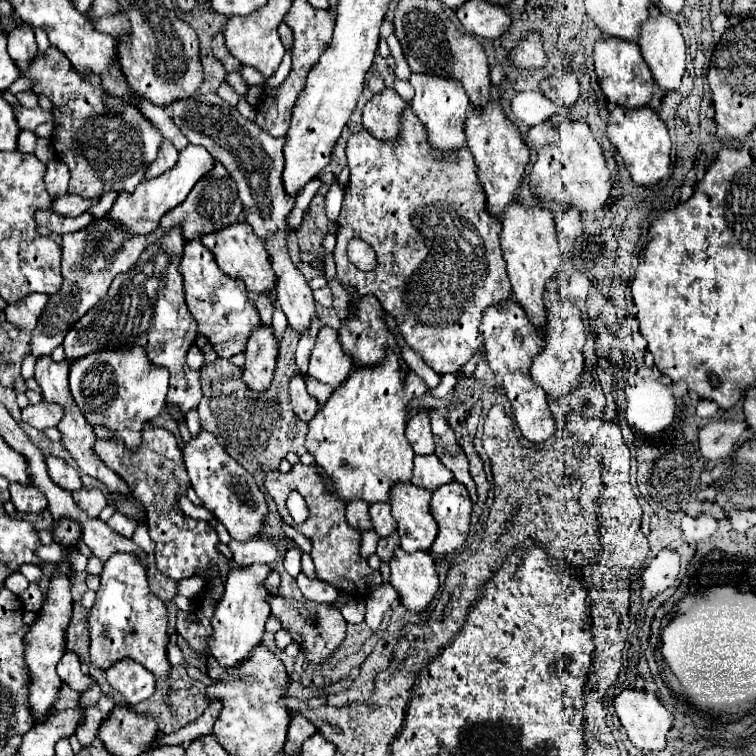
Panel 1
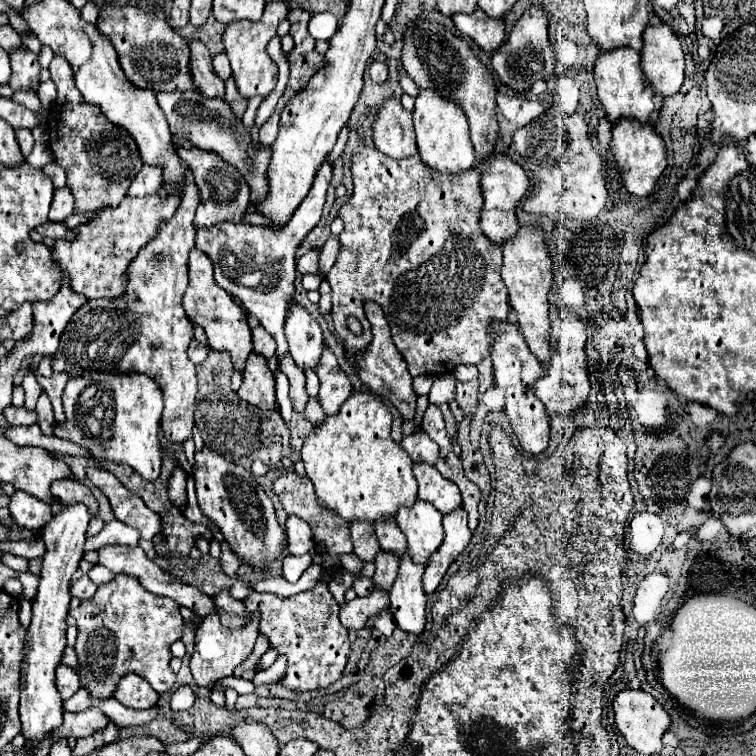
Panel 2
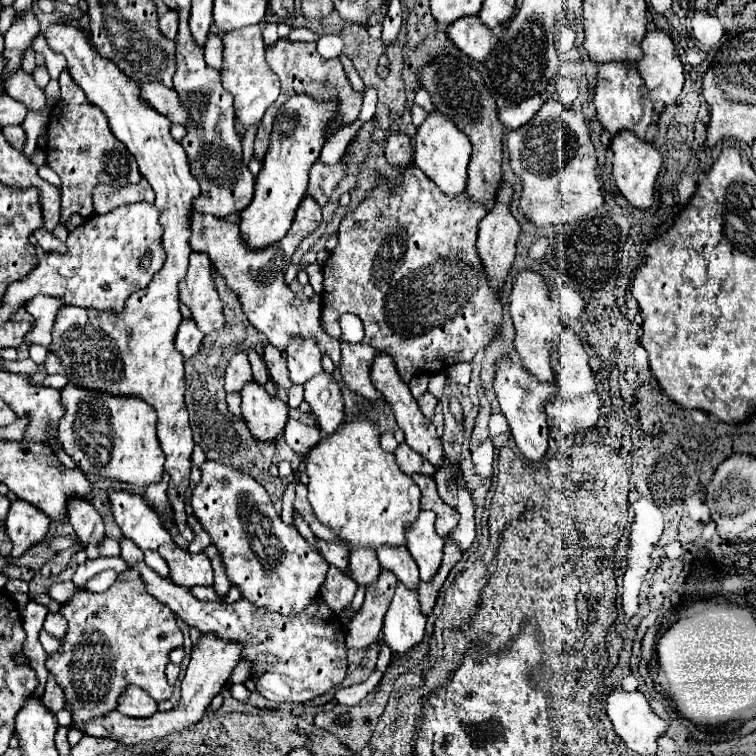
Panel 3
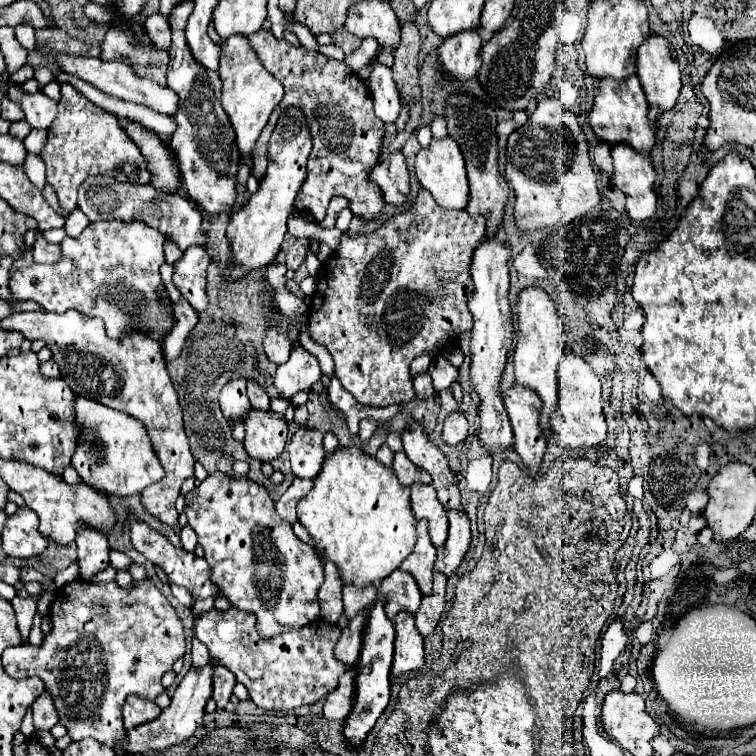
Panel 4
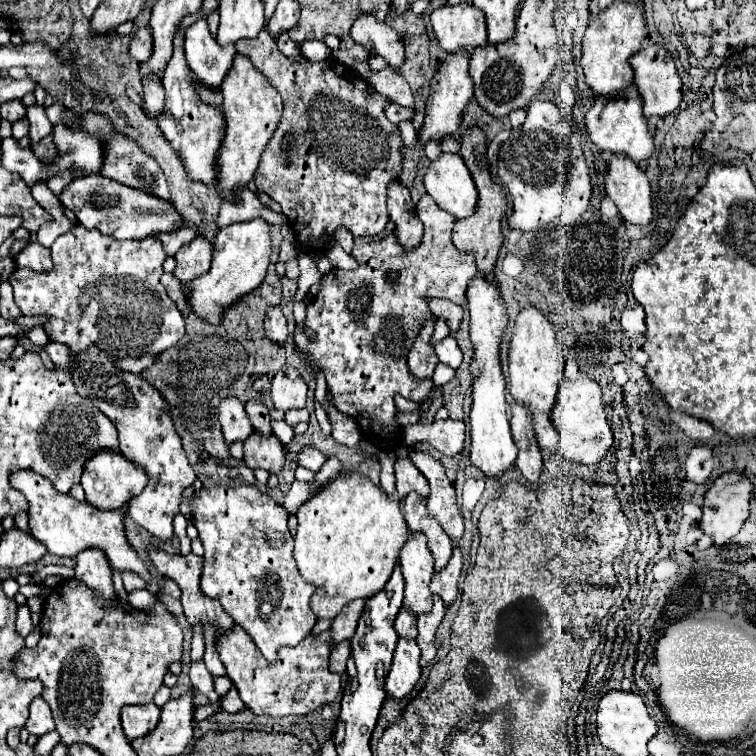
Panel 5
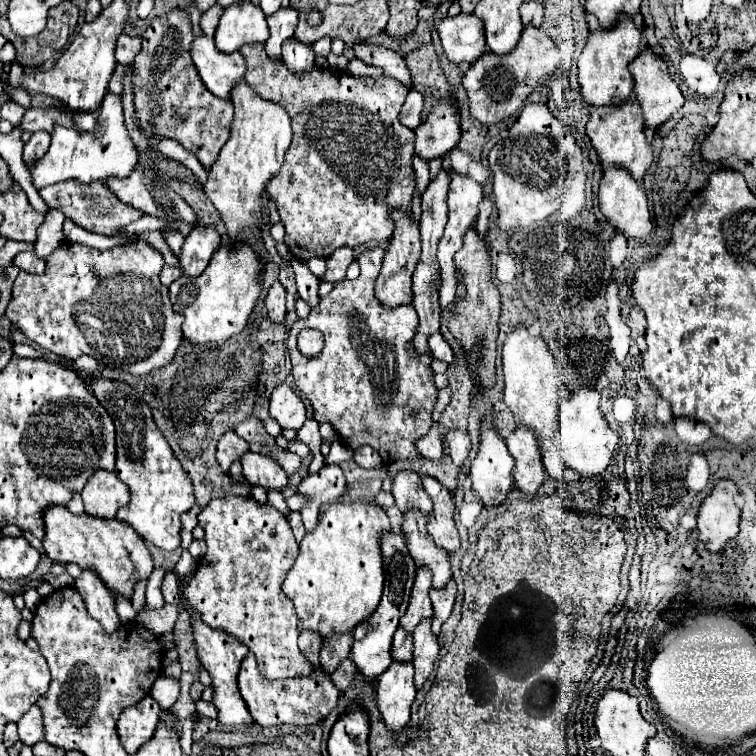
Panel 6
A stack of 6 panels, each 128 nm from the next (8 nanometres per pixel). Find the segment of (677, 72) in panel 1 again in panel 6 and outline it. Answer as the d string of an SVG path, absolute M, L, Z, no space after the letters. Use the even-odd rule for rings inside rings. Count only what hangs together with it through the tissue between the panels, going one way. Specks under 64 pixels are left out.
M650 48L642 50L630 64L630 72L634 76L634 94L636 100L644 112L644 122L648 128L658 128L660 124L664 124L682 104L684 104L684 96L678 88L678 84L672 80L666 62L656 56Z

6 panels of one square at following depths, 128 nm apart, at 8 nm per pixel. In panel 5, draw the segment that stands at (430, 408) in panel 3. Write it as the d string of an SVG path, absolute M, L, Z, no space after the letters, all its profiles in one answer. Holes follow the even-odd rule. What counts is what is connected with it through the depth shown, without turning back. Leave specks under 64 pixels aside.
M434 320L424 324L408 354L408 366L416 378L430 378L434 372L434 366L438 364L438 356L434 352L434 346L430 344L430 338L434 334L434 324L436 324Z

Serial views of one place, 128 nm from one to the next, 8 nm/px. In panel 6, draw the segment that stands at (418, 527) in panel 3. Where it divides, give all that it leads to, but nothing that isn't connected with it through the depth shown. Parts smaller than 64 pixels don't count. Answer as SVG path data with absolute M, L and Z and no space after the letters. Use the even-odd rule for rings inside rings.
M418 568L408 610L406 610L406 614L400 618L400 626L402 626L408 634L414 632L414 628L420 624L420 620L432 618L432 604L430 604L430 596L428 596L430 586L432 586L432 576L430 576L430 572L428 572L426 568Z

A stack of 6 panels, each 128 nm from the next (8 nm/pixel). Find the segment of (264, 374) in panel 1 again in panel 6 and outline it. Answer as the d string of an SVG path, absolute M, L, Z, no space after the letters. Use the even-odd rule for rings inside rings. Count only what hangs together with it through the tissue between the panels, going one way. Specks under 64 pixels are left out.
M254 452L242 456L242 472L250 486L262 486L264 490L284 490L288 484L286 472L274 460Z

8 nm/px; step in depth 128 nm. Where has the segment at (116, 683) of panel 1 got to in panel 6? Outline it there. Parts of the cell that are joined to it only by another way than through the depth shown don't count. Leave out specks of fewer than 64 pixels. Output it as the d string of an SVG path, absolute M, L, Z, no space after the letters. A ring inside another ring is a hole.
M148 694L144 700L140 700L140 704L134 704L132 708L126 708L120 714L116 732L118 732L120 742L128 754L138 752L138 748L154 736L160 712L162 712L162 708Z

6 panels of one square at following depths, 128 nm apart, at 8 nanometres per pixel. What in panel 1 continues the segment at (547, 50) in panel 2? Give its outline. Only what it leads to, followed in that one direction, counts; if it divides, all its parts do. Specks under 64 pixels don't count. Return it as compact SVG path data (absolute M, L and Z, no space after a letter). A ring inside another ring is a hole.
M528 32L518 46L510 52L508 60L516 68L542 68L546 64L546 52L542 48L542 38L536 32Z

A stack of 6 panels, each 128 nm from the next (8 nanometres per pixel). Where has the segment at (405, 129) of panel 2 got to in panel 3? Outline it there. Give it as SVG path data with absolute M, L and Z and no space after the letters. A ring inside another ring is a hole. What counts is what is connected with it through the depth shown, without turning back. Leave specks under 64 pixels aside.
M394 132L390 134L390 138L386 140L386 160L392 168L404 168L408 166L408 162L412 160L412 144L410 138L402 132Z

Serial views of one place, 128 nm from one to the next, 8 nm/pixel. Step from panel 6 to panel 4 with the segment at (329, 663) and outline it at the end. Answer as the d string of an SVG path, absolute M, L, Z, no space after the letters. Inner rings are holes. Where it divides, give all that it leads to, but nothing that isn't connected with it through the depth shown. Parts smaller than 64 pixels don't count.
M344 586L344 614L348 620L352 620L360 610L368 608L378 596L376 586L368 588L356 588L356 586Z

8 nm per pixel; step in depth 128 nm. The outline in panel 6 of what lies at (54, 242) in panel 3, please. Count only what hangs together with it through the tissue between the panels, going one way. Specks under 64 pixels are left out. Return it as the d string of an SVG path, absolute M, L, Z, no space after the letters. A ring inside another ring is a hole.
M20 252L16 258L14 258L14 266L18 266L20 270L24 272L30 272L30 274L42 274L46 264L44 260L36 258L34 252Z

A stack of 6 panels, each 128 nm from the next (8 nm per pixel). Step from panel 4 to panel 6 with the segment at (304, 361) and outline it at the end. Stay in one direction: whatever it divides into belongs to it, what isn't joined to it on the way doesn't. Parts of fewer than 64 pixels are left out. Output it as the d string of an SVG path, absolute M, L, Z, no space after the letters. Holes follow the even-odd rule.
M280 384L270 396L270 416L282 430L300 430L306 422L306 408L296 392L292 392L286 384Z

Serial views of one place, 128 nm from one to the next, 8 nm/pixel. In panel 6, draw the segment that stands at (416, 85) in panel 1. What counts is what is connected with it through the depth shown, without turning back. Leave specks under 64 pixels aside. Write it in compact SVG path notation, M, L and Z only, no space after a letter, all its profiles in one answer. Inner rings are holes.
M450 170L452 182L450 182L450 190L448 190L448 224L444 230L444 236L438 242L438 262L442 268L442 288L440 288L440 306L448 308L454 302L454 290L456 290L456 280L454 280L454 264L452 264L452 256L456 254L456 250L462 248L462 240L464 234L468 232L468 228L472 228L472 224L478 218L478 206L482 202L482 188L478 182L474 182L472 178L464 178L458 172Z

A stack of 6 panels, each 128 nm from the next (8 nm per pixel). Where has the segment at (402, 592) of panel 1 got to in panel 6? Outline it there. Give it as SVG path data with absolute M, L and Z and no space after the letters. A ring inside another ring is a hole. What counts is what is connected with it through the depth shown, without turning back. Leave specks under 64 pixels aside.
M392 662L386 672L376 678L374 702L380 722L390 734L402 734L410 720L410 706L416 698L412 662Z

